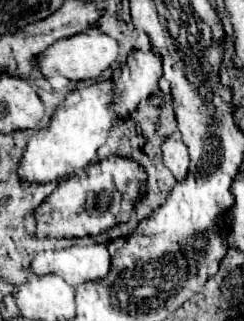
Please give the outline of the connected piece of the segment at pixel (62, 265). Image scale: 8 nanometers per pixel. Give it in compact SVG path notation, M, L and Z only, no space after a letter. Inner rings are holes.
M93 243L87 247L73 245L59 251L37 253L31 261L31 271L35 275L55 273L73 287L87 281L101 281L111 271L109 243Z

